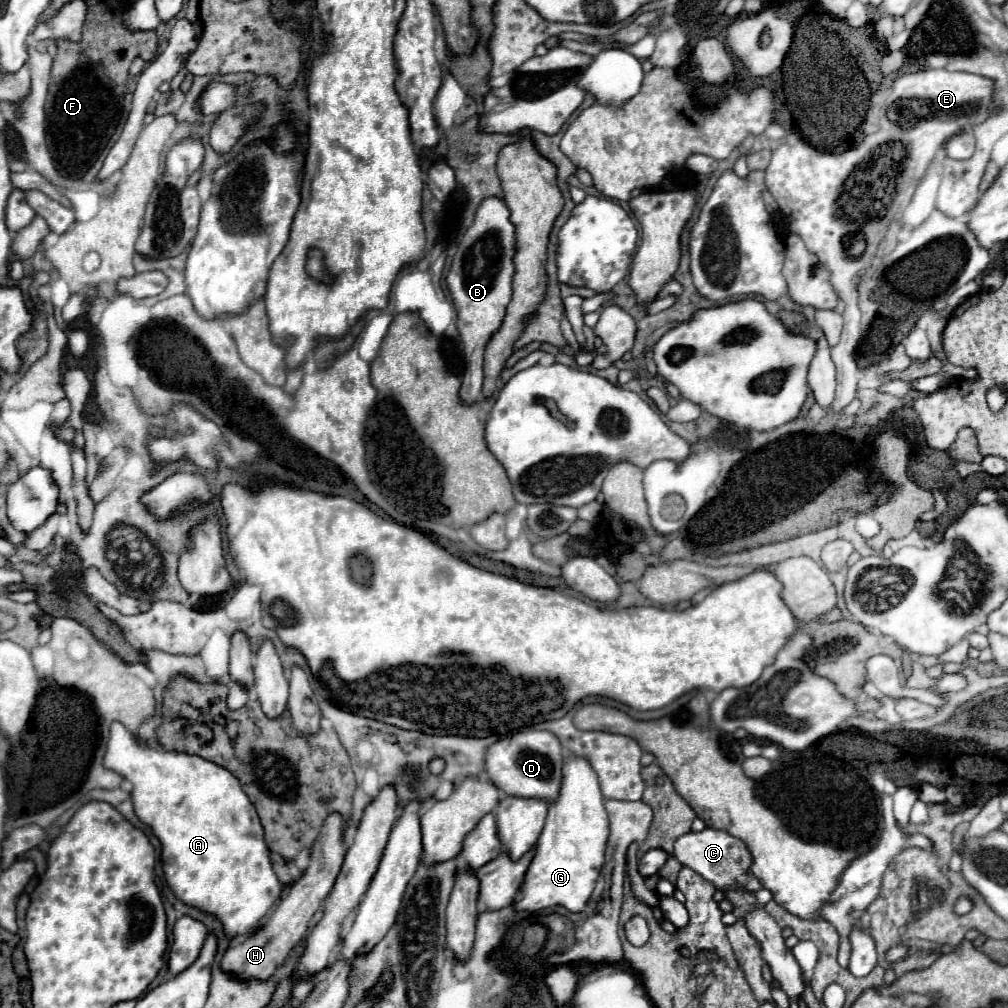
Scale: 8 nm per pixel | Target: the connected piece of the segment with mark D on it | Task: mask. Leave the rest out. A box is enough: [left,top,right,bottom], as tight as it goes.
[485,729,565,799]

